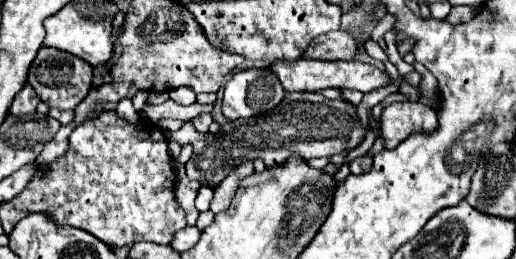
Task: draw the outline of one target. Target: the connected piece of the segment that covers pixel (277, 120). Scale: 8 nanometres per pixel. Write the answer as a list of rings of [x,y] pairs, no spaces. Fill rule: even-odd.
[[[294,92],[294,94],[286,94],[284,100],[274,110],[270,110],[262,116],[228,122],[222,126],[222,130],[218,134],[202,136],[198,132],[198,140],[194,140],[194,146],[192,146],[192,150],[194,150],[192,158],[190,158],[190,162],[186,162],[186,176],[192,180],[198,180],[202,186],[214,188],[230,174],[230,170],[234,170],[236,166],[240,166],[246,160],[262,158],[266,162],[266,166],[272,168],[272,166],[286,162],[286,158],[292,154],[300,154],[306,160],[320,158],[320,156],[334,156],[340,152],[354,150],[364,140],[364,136],[366,136],[366,128],[360,126],[354,104],[344,102],[344,100],[328,100],[322,94]]]

